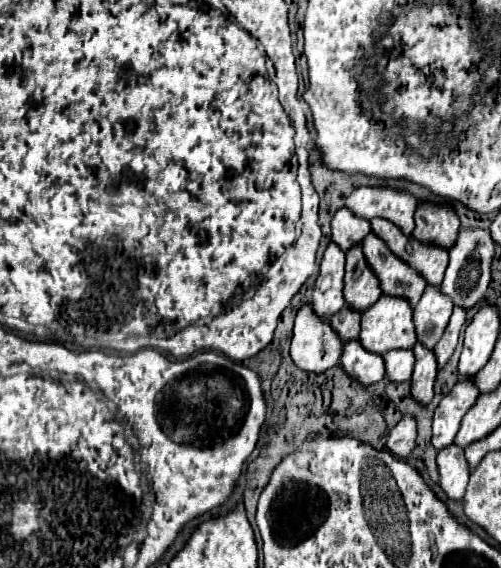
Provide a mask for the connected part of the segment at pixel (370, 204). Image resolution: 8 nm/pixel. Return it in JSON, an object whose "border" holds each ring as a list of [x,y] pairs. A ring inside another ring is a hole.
{"border":[[[359,186],[347,196],[345,206],[361,218],[371,220],[381,216],[395,222],[405,234],[413,232],[417,200],[407,190],[395,190],[389,186]]]}

